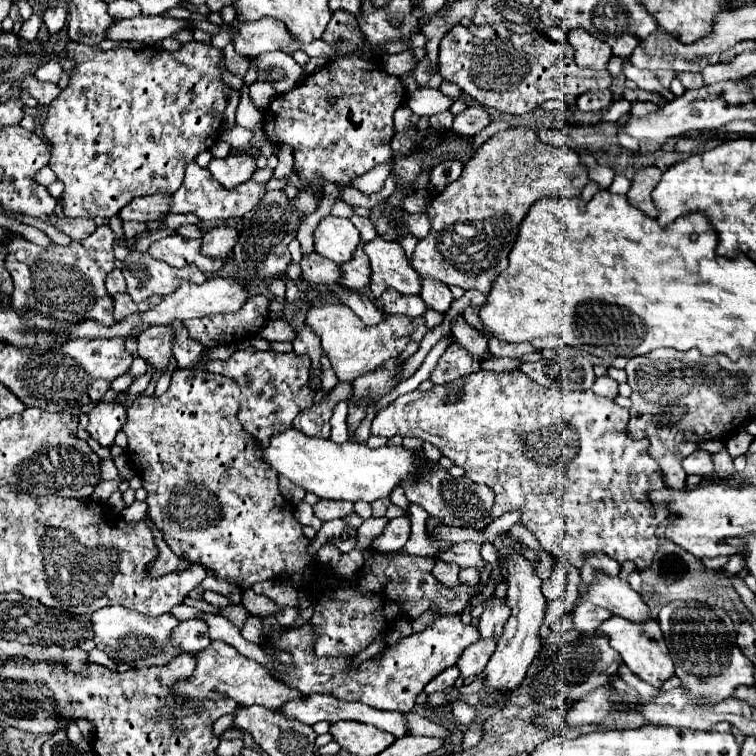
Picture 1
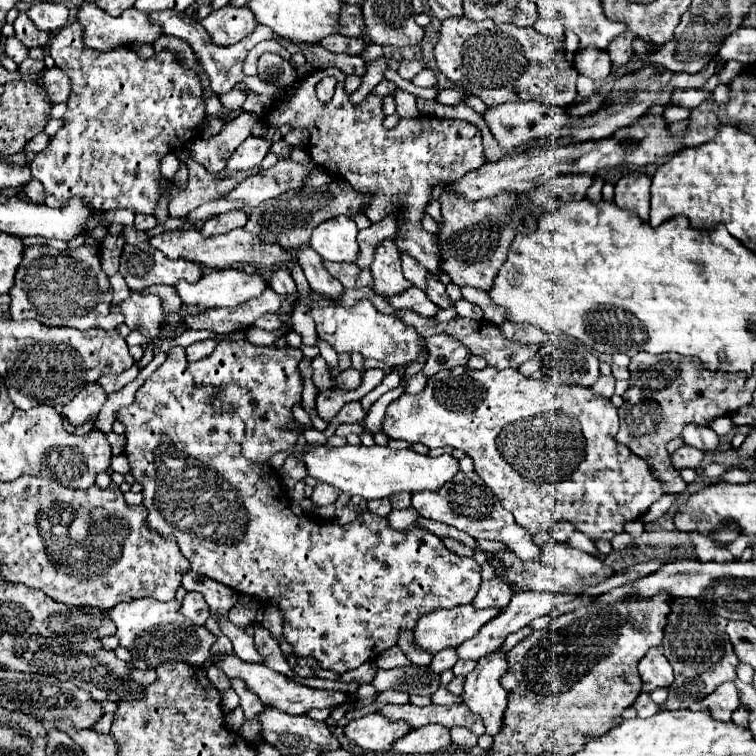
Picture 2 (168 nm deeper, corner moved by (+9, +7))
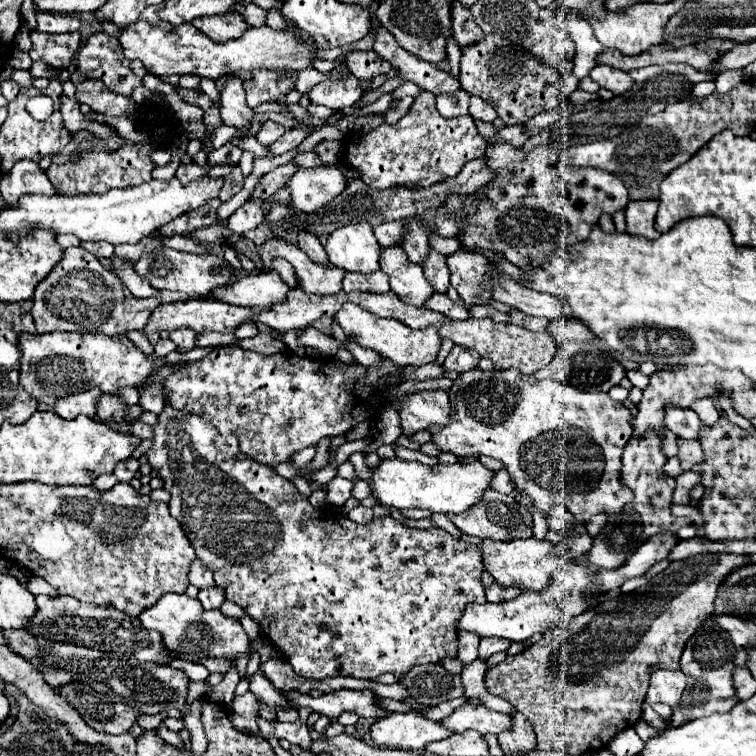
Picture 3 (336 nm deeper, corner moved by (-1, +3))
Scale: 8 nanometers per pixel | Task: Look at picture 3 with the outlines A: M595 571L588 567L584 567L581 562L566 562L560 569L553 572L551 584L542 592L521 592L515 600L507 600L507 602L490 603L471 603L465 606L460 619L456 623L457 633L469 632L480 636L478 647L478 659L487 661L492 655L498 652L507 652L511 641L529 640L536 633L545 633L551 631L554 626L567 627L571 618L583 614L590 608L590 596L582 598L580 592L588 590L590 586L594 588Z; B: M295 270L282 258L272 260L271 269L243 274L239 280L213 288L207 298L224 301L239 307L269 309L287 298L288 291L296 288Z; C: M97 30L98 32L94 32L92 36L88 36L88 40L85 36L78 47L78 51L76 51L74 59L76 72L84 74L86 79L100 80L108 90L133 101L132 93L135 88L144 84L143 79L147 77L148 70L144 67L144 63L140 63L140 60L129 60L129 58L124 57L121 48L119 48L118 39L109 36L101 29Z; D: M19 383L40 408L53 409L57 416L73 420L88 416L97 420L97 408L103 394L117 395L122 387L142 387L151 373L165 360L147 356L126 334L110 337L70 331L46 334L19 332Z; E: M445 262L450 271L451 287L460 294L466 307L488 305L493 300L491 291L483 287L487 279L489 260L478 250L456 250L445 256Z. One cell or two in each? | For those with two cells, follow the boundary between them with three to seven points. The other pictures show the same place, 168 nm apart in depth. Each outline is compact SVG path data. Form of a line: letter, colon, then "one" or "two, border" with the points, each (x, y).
A: two, border (481, 639), (484, 636), (499, 636), (511, 640)
B: two, border (271, 269), (281, 278), (291, 288)
C: one
D: two, border (103, 393), (93, 385), (84, 391), (62, 397), (53, 409)
E: one

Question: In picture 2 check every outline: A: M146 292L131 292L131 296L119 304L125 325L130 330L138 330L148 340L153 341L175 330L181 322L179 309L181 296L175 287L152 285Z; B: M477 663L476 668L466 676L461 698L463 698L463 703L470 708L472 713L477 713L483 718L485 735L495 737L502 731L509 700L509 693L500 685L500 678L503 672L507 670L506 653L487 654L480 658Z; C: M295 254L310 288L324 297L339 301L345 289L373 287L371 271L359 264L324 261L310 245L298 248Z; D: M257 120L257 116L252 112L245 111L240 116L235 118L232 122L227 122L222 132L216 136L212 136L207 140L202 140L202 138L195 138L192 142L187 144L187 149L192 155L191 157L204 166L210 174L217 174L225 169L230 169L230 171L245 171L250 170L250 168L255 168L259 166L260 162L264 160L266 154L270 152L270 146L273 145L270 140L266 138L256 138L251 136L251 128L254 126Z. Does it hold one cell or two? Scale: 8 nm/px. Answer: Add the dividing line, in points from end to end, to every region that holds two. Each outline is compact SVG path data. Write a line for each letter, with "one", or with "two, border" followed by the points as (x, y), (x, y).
A: two, border (152, 294), (160, 299), (167, 318), (161, 328), (161, 335)
B: one
C: two, border (324, 261), (325, 269), (345, 288)
D: two, border (250, 136), (248, 135), (230, 154), (226, 163), (227, 168)

